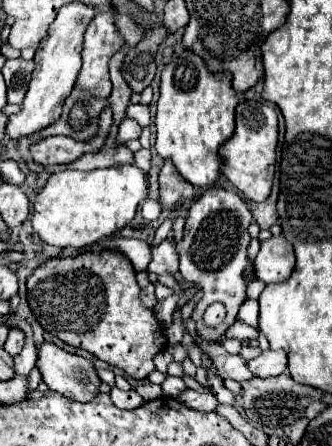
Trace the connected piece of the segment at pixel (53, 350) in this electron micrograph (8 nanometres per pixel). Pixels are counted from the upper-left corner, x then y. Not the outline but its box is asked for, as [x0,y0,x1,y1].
[35,342,101,402]

